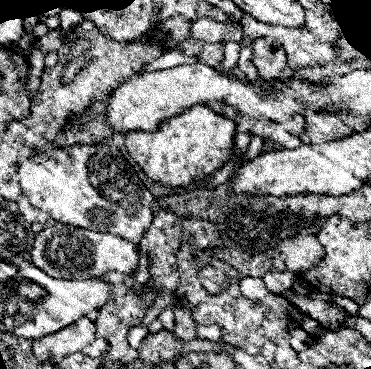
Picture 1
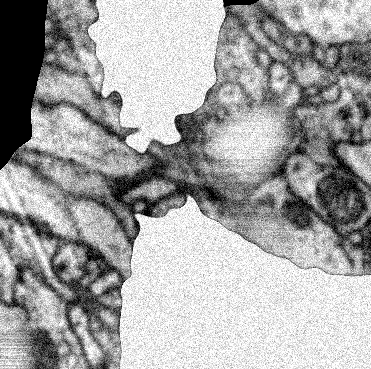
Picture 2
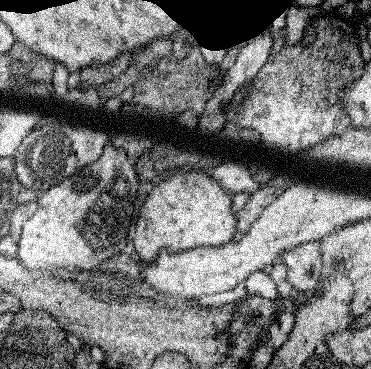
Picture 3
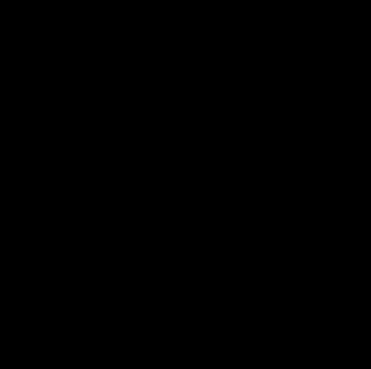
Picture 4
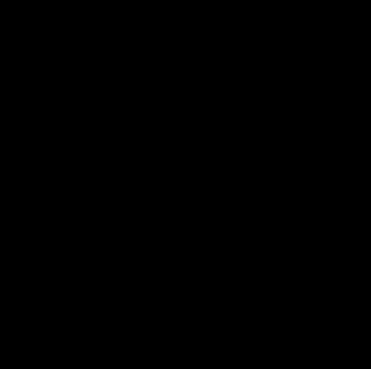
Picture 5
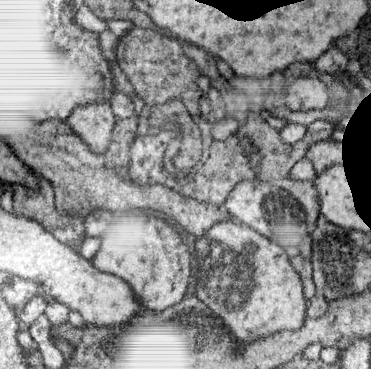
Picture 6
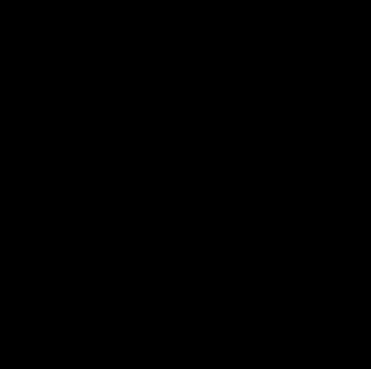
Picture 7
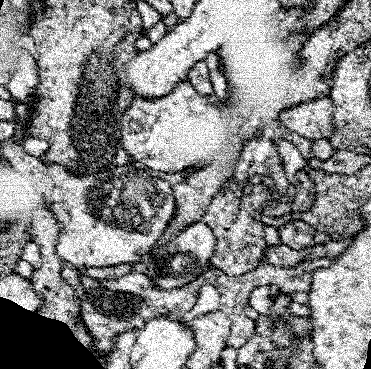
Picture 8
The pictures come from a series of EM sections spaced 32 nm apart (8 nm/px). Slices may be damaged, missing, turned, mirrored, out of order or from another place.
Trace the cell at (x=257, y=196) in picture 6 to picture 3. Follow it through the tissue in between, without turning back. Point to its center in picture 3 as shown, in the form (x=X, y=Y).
(x=44, y=157)

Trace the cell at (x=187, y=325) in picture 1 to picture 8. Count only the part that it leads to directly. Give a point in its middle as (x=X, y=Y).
(x=297, y=234)

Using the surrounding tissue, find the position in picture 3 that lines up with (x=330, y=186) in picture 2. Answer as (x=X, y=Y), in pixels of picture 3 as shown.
(x=59, y=143)

